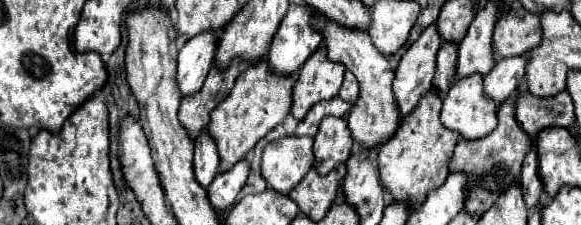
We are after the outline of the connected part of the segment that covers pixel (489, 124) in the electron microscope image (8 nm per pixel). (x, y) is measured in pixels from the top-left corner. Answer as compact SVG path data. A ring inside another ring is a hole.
M471 74L471 76L459 78L457 82L451 84L451 88L449 88L449 92L447 92L445 100L443 100L441 122L449 130L459 132L461 136L465 136L469 140L481 138L481 136L487 136L487 134L493 132L493 128L497 124L497 104L483 90L483 76L481 74Z

